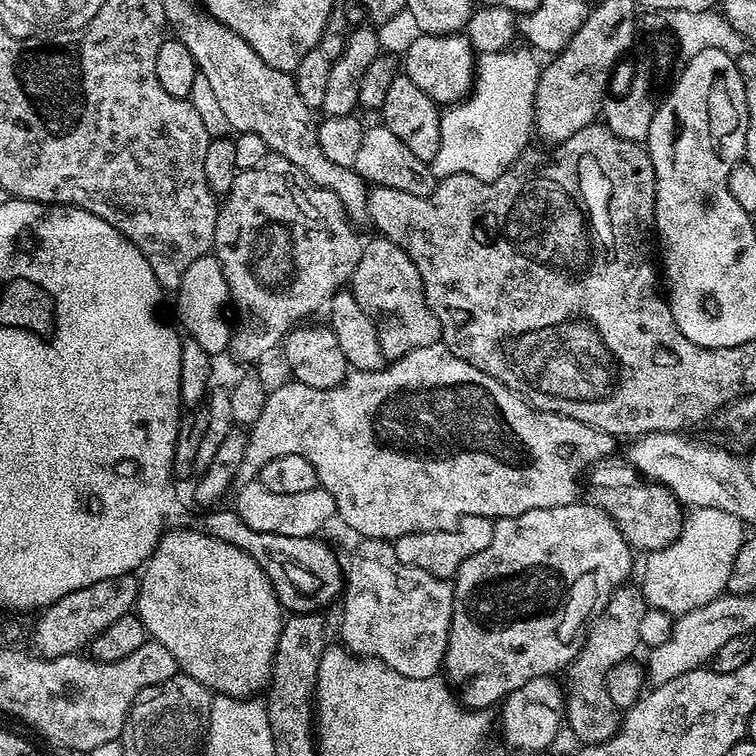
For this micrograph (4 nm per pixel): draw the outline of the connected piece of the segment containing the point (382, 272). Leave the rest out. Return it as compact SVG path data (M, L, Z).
M375 239L364 244L362 258L358 258L358 266L350 281L350 290L354 294L354 298L358 298L358 306L362 306L362 310L366 310L366 314L374 322L374 330L378 330L378 346L382 346L385 361L391 362L402 358L410 350L441 343L440 323L438 318L434 318L434 314L426 302L418 266L414 266L414 262L410 262L406 250L402 250L402 246L389 240Z

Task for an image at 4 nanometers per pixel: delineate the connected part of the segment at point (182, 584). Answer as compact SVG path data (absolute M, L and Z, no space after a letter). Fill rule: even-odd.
M177 526L165 532L161 536L160 541L156 543L156 549L153 550L151 558L146 561L142 569L144 577L141 575L138 580L136 603L134 605L135 615L139 616L142 626L147 630L149 637L159 642L162 646L166 646L166 650L170 650L170 654L174 654L177 669L183 675L194 678L202 686L206 686L213 693L222 696L255 697L259 693L256 691L259 688L261 691L267 685L272 674L272 659L274 658L274 650L276 649L280 625L282 623L282 609L278 598L274 594L272 584L266 578L262 566L258 566L258 562L254 562L254 558L250 558L250 554L246 554L218 538L210 538L206 534L202 534L195 527L184 527Z

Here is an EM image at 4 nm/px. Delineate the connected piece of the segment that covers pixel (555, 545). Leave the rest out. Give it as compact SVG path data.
M591 502L526 510L526 514L501 516L493 524L486 550L462 562L452 590L452 621L442 672L448 687L468 710L491 709L491 704L499 705L518 686L539 676L551 677L559 668L567 669L580 653L592 617L627 581L634 557L615 522Z

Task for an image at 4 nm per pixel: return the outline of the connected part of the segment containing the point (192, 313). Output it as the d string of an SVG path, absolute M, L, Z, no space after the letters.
M209 254L198 258L198 262L190 262L190 266L186 266L186 274L182 274L182 282L174 289L174 296L176 316L181 324L179 327L186 333L187 339L198 342L198 346L202 346L202 350L206 350L213 358L219 357L219 352L227 353L234 328L228 325L224 317L224 311L230 308L228 287L222 266L216 261L215 255Z

